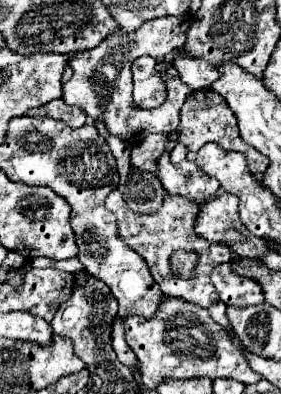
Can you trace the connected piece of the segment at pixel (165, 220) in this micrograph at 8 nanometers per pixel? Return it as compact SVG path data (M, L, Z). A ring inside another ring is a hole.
M114 189L108 197L106 197L106 209L116 213L118 217L118 229L120 229L120 237L122 241L126 241L126 245L130 249L134 249L138 255L144 257L144 261L148 263L150 271L152 271L152 277L154 281L160 285L162 293L170 295L170 297L182 297L190 303L196 303L196 305L202 305L210 311L210 315L214 317L214 321L218 321L222 327L228 329L232 341L236 345L240 345L238 337L234 337L234 333L230 331L230 323L226 319L226 309L224 309L224 303L220 301L218 297L218 291L214 289L212 281L210 281L210 273L216 265L220 263L230 263L232 255L230 255L230 249L228 247L222 247L222 245L210 245L206 243L205 239L198 237L194 232L194 222L199 213L200 207L196 201L192 199L186 199L186 197L180 197L180 195L168 195L164 197L164 203L158 207L158 211L152 211L152 213L134 213L122 193L118 189ZM178 249L194 250L200 255L200 261L198 261L198 267L196 267L196 275L194 279L178 279L176 275L172 275L172 269L170 269L170 253Z

